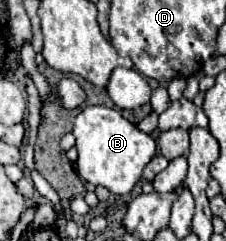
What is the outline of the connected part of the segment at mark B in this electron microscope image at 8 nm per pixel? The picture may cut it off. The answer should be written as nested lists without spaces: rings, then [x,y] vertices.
[[[85,106],[73,124],[73,134],[77,138],[79,160],[75,164],[77,174],[95,186],[105,186],[115,196],[125,196],[133,190],[145,164],[155,156],[157,144],[155,140],[141,132],[135,124],[123,118],[115,108],[107,106]]]

